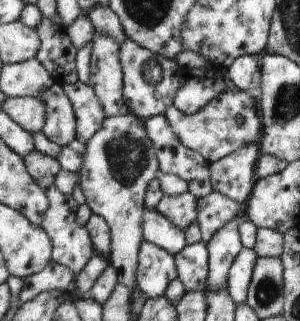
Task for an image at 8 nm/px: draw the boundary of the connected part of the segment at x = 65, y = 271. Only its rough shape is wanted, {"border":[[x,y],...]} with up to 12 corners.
{"border":[[48,263],[24,278],[18,301],[27,303],[44,291],[70,290],[75,273]]}

